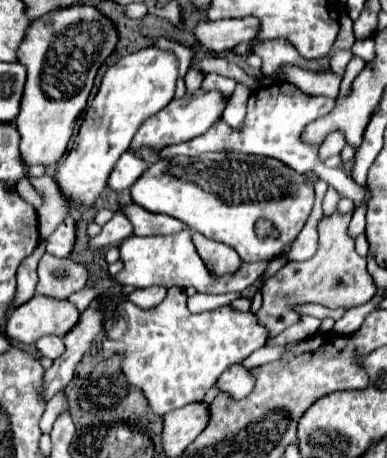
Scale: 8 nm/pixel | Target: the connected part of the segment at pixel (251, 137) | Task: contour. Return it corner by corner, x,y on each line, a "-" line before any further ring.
273,83
273,85
263,85
259,87
259,91
253,91
249,97
249,105
247,105
247,119
245,119
245,127
243,131
231,129
227,127
227,123
219,123
217,127
211,127
207,133
179,143
179,145
171,145
167,149
163,149
161,153
153,153
149,149
143,149
141,155
147,163
155,163
161,157
173,157
173,155
201,155
207,151
239,151
239,153
249,153
249,155
263,155
263,157
271,157
271,159
279,159
281,163
287,163
287,167
291,167
293,171
309,171
315,169
319,173
319,177
325,180
329,185
337,189
337,193
341,195
341,199
351,199
353,201
353,211
359,209
359,205
365,199
365,187
359,187
357,183
351,183
349,175
345,177
341,168
328,168
317,157
317,147
309,147
305,143
301,143
299,133
305,129
307,123
327,115
333,109
335,101
329,97
307,97
299,87
291,85
291,83

